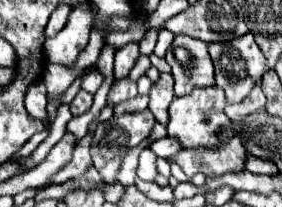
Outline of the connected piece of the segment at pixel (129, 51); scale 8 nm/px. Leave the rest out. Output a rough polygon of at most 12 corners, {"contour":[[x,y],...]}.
{"contour":[[138,43],[116,51],[114,77],[126,77],[140,57]]}

